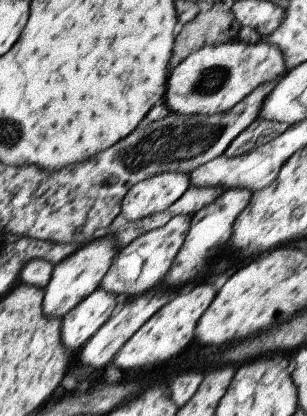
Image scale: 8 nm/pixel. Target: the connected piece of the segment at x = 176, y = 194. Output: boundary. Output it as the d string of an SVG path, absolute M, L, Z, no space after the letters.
M168 172L138 182L124 196L120 215L128 222L136 222L148 216L164 212L190 187L190 173Z

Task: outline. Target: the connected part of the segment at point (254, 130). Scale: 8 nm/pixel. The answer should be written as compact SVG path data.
M257 119L244 130L224 152L228 158L245 154L258 146L274 140L288 129L288 124L268 122L268 120Z

